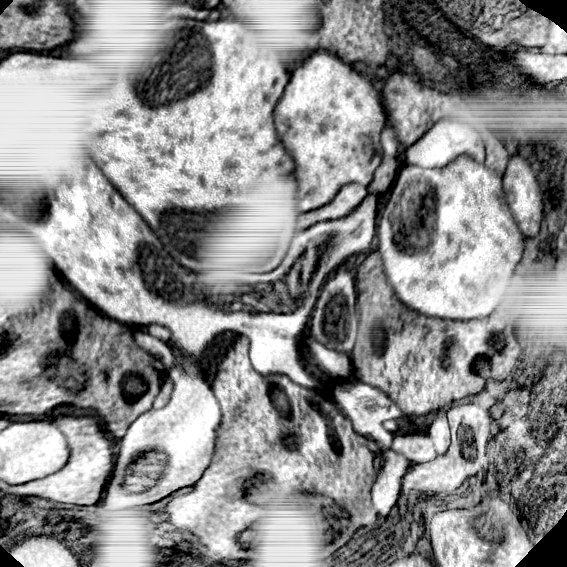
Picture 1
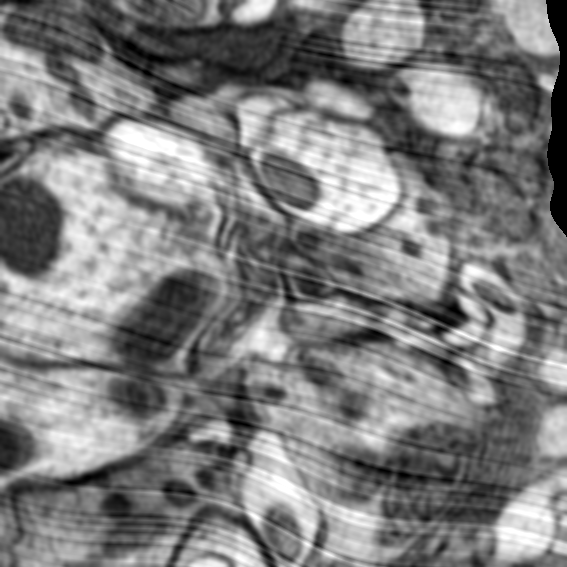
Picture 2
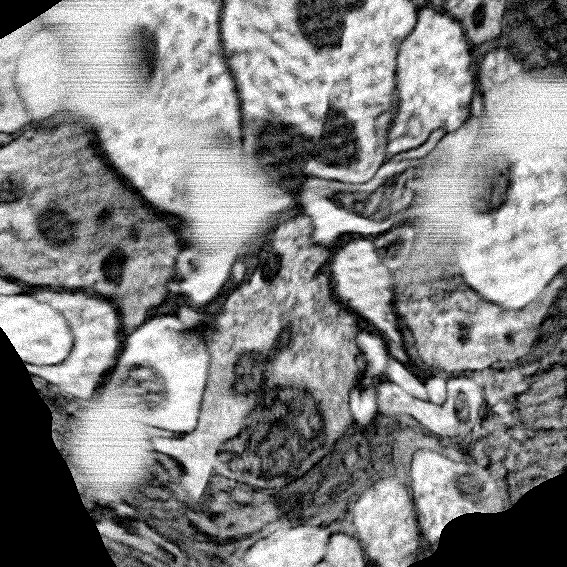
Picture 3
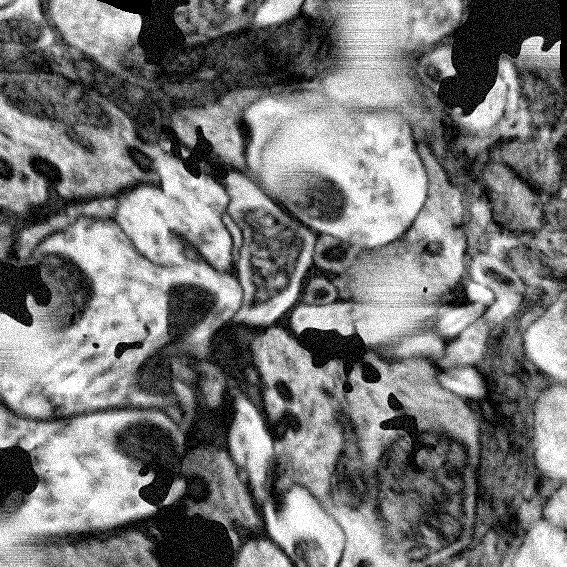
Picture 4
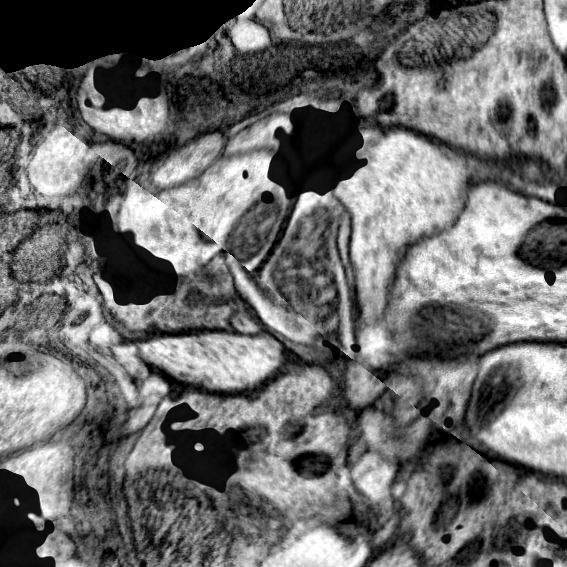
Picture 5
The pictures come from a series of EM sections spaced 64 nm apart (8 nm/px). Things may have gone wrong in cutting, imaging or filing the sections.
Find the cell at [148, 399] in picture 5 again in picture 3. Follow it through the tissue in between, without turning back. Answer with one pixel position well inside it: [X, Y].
[370, 344]

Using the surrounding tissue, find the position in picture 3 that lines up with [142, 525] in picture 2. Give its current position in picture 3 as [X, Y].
[78, 245]

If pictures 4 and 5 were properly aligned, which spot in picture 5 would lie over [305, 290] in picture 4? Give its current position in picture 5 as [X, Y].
[251, 315]

